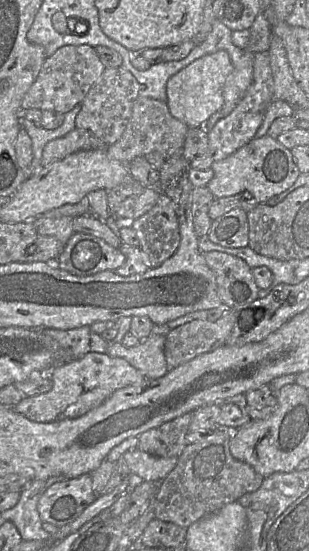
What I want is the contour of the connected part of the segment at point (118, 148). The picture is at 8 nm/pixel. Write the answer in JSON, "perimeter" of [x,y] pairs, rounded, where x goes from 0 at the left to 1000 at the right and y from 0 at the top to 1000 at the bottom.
{"perimeter":[[[450,174],[430,189],[427,209],[405,238],[369,261],[346,265],[346,279],[401,296],[424,296],[437,285],[498,274],[540,289],[586,276],[608,234],[602,225],[553,209],[537,183]]]}

